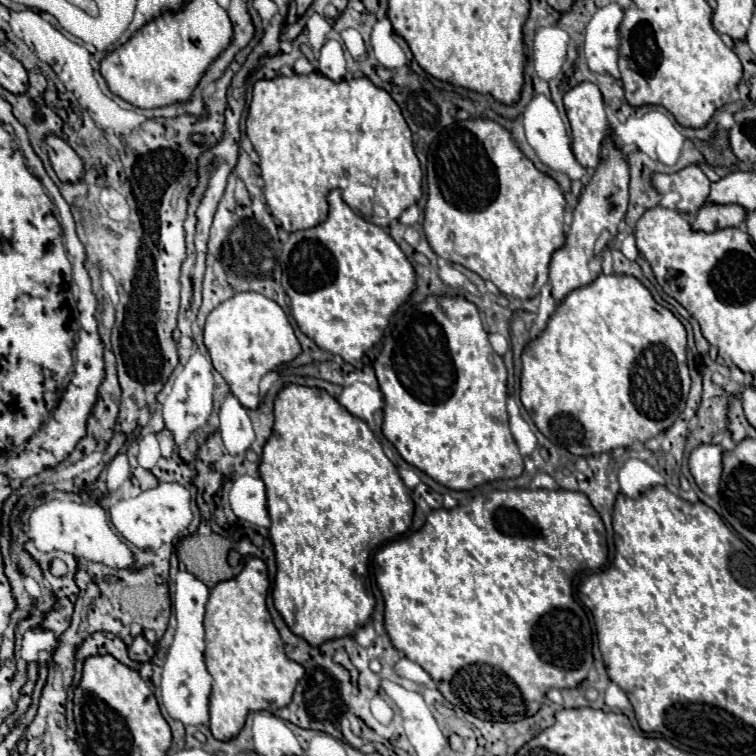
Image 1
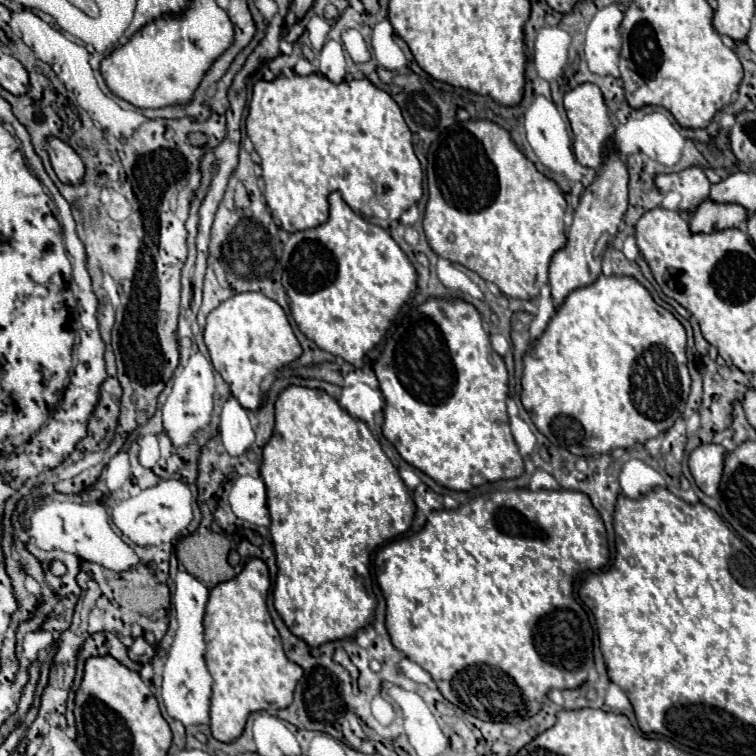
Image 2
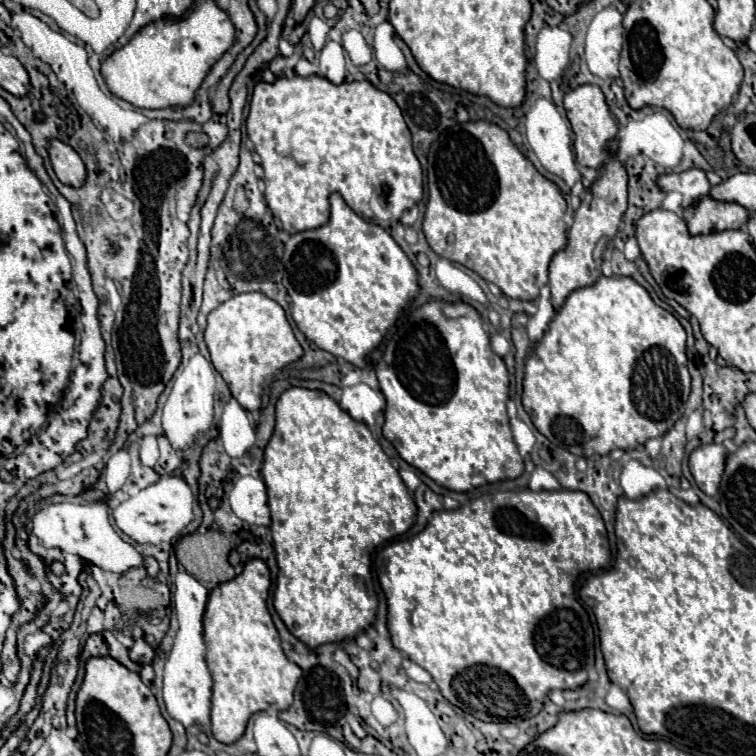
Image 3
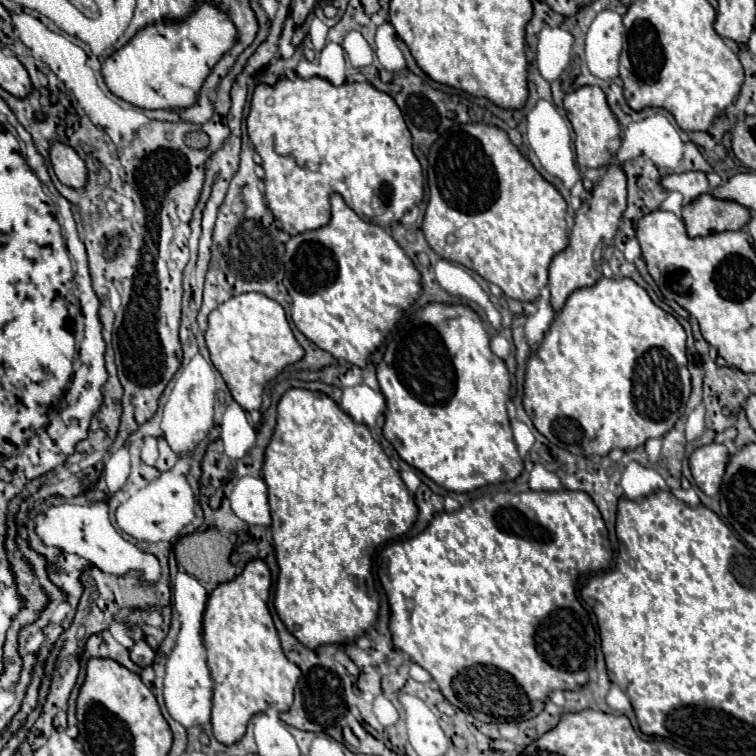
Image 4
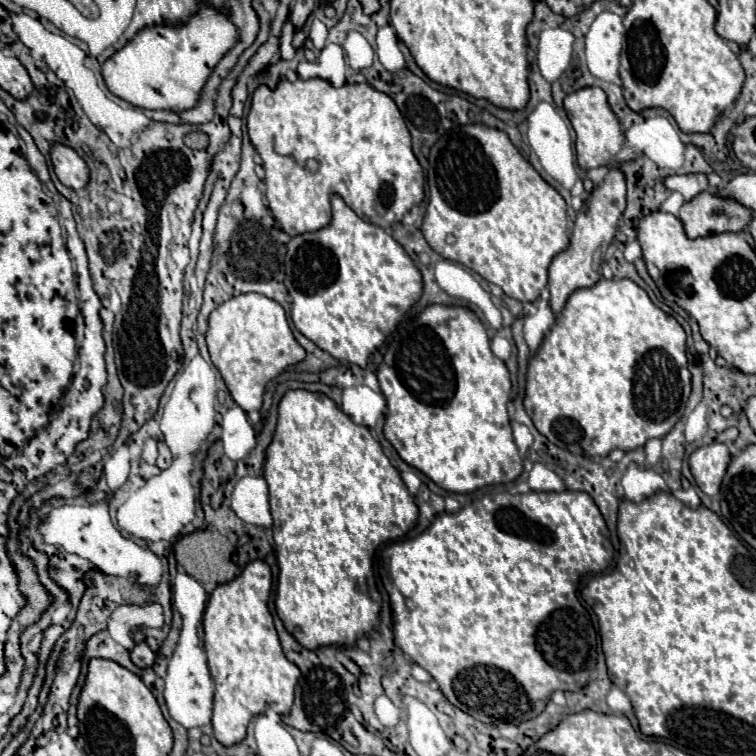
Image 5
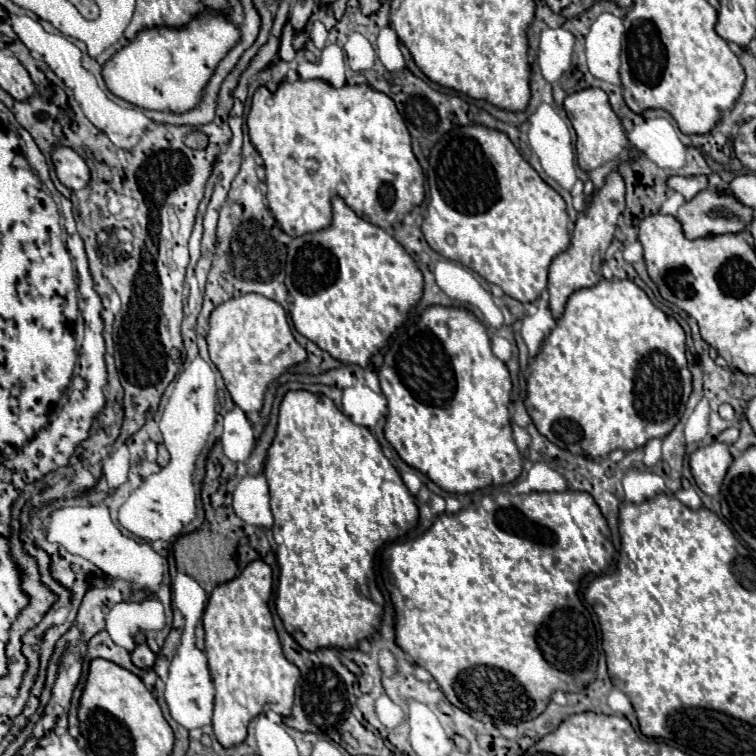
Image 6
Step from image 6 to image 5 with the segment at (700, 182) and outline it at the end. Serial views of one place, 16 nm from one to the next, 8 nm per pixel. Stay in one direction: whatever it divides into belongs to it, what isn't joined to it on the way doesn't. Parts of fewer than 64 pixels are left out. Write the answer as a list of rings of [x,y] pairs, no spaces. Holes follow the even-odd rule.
[[[688,174],[688,176],[668,176],[664,182],[670,190],[676,190],[690,202],[700,192],[708,190],[708,178],[704,174]]]

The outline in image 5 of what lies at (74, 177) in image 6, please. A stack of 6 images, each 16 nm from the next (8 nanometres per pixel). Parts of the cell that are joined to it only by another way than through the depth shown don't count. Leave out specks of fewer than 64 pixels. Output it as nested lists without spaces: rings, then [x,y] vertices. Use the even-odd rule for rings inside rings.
[[[54,144],[54,148],[52,148],[52,164],[54,164],[54,172],[56,172],[58,180],[64,186],[72,188],[72,190],[84,188],[88,184],[88,180],[90,180],[86,162],[68,146]]]

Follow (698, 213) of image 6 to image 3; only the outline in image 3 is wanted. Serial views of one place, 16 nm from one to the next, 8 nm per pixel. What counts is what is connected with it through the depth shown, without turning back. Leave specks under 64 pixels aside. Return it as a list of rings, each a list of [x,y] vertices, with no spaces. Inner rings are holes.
[[[708,194],[694,204],[694,210],[684,208],[682,216],[690,236],[698,236],[722,230],[738,230],[748,222],[750,212],[736,202],[720,202]]]

